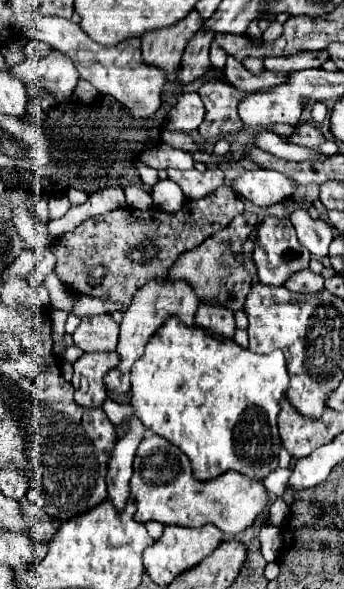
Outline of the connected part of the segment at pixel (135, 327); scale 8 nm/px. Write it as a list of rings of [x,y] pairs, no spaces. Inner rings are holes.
[[[150,280],[140,292],[136,292],[132,304],[128,306],[128,310],[124,312],[124,318],[120,322],[120,342],[118,342],[118,356],[120,356],[120,364],[106,374],[106,390],[116,394],[116,396],[124,396],[128,394],[128,376],[130,376],[130,368],[132,364],[138,360],[138,356],[142,356],[144,346],[148,344],[148,340],[156,334],[156,330],[170,318],[170,316],[178,316],[182,320],[182,324],[192,326],[194,324],[194,312],[198,308],[198,298],[194,296],[194,290],[190,288],[190,284],[184,282],[170,282],[170,280]]]

